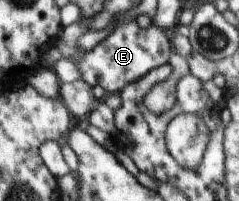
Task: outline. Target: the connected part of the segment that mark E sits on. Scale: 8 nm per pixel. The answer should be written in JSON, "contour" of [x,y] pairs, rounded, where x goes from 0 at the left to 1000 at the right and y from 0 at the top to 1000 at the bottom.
{"contour":[[[569,95],[544,114],[502,119],[402,234],[360,239],[318,328],[339,358],[339,393],[372,428],[423,428],[448,473],[502,463],[540,413],[577,403],[657,333],[703,318],[715,254],[741,254],[741,214],[724,214],[728,154],[674,134],[674,114],[636,114],[615,144],[590,144]]]}

